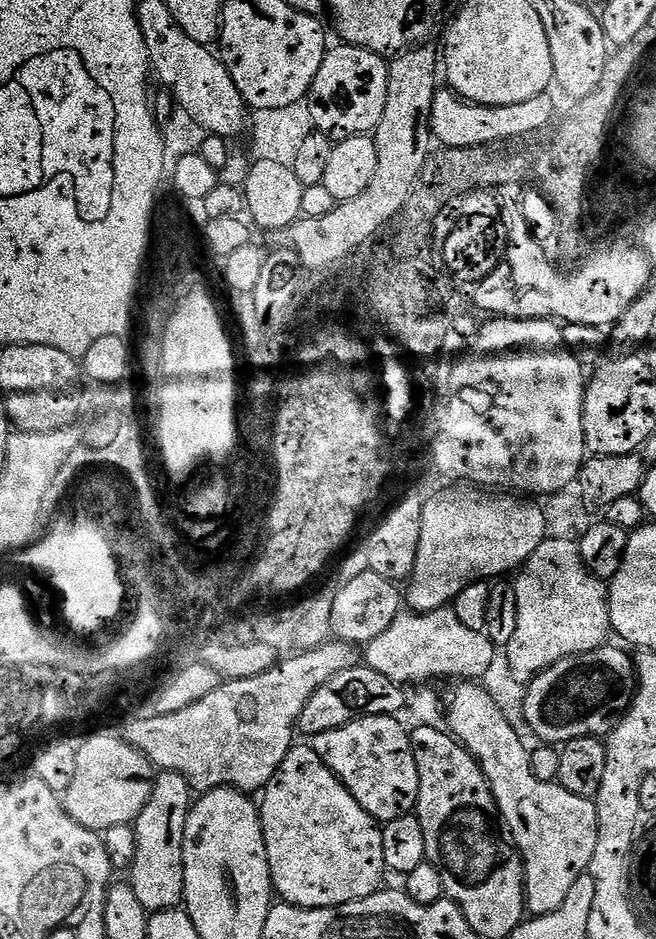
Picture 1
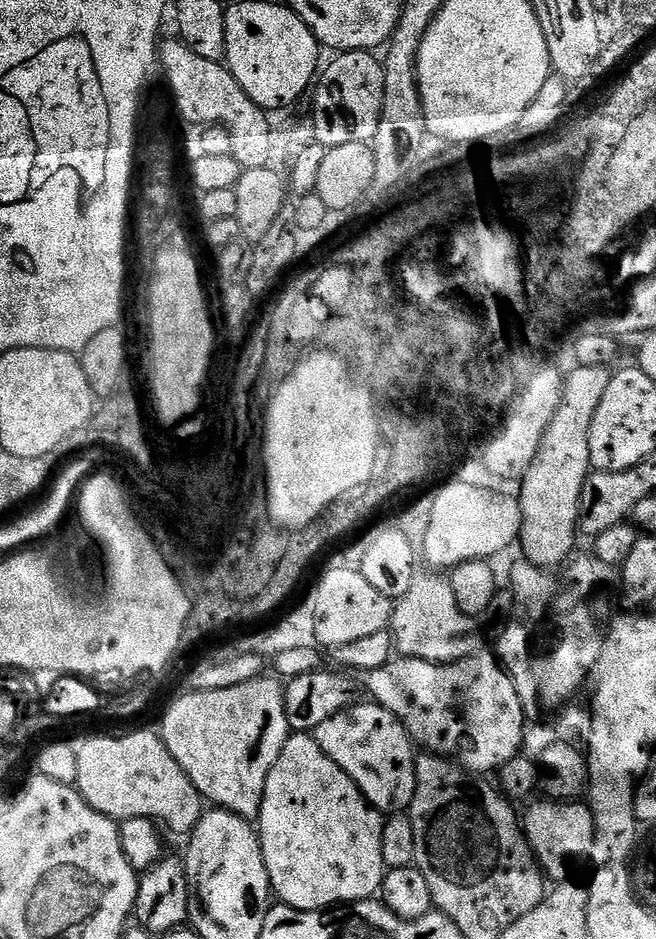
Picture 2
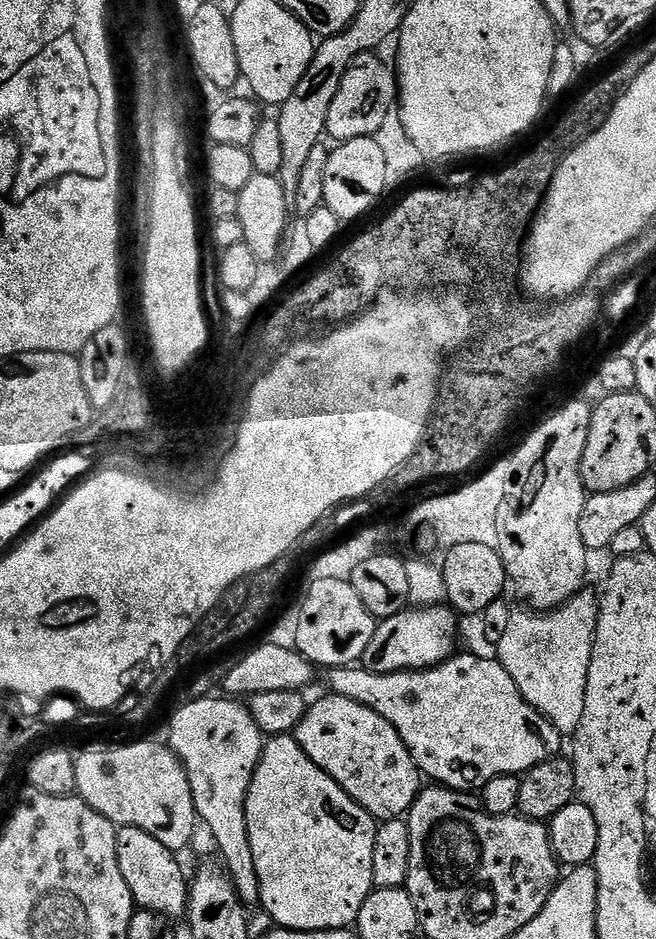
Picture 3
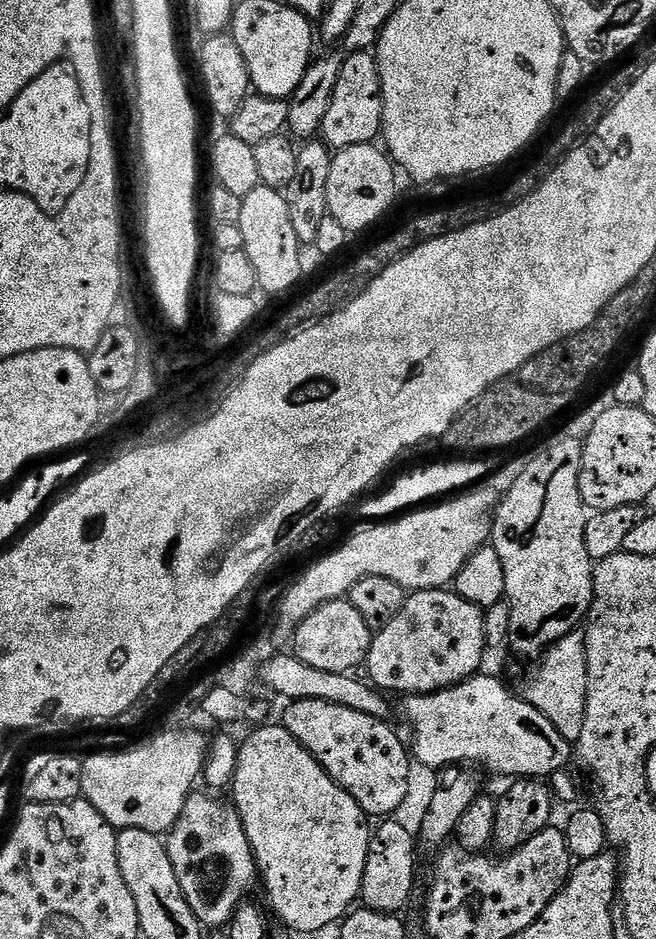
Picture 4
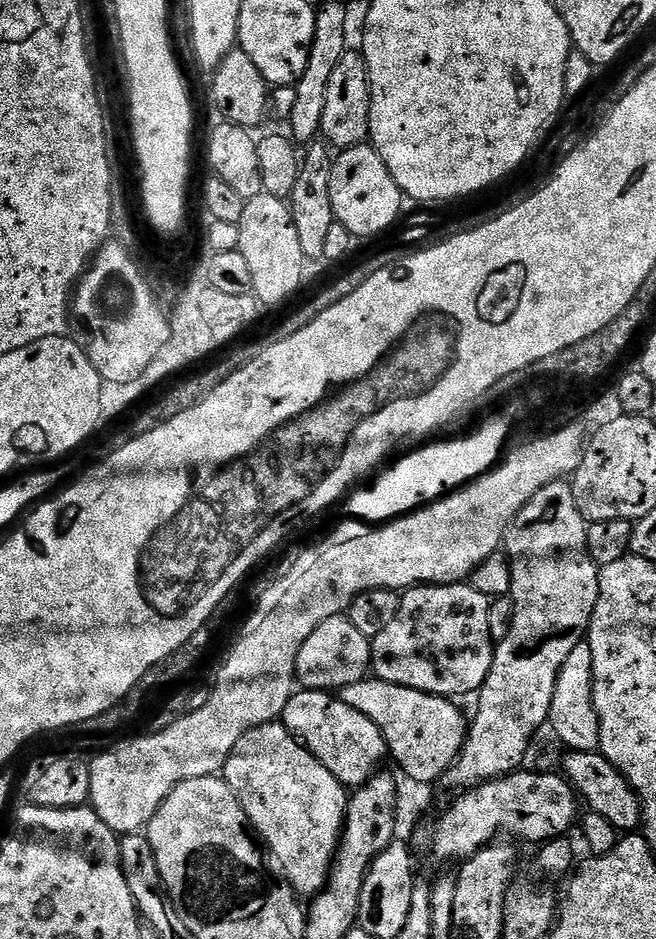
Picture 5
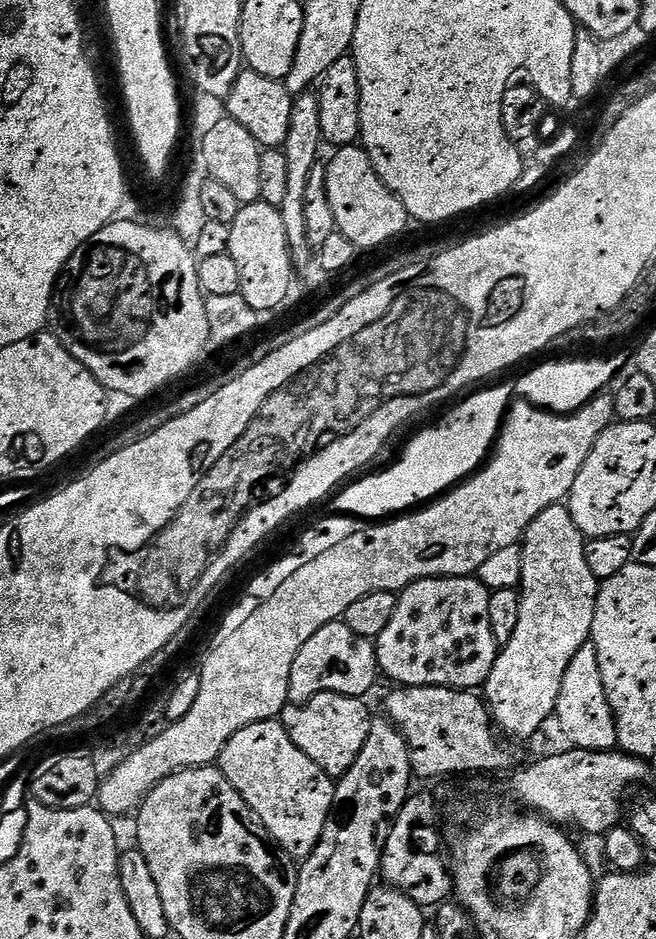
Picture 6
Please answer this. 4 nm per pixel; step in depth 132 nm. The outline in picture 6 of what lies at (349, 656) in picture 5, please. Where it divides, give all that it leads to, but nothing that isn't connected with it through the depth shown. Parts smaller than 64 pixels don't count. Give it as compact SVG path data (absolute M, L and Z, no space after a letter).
M343 622L327 624L322 626L322 630L318 630L318 634L314 634L314 638L310 638L310 642L306 642L306 646L302 646L302 650L298 650L298 658L294 658L294 670L290 670L288 703L305 704L307 700L314 698L314 694L323 692L337 692L364 698L367 697L367 692L375 686L376 676L378 677L378 665L375 643L354 634L354 630L350 630L350 626L346 626Z

